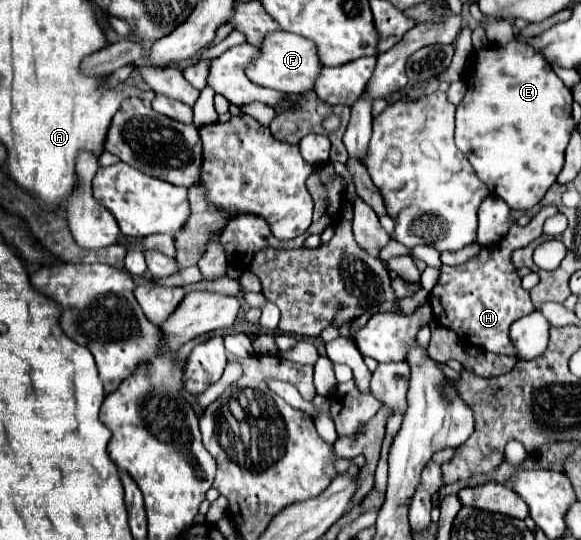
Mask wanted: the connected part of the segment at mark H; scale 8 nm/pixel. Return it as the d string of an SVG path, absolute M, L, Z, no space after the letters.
M541 211L529 221L527 227L514 223L499 243L481 247L477 257L461 265L441 265L441 275L429 299L435 321L441 327L455 331L459 341L465 345L473 345L481 351L491 351L497 355L515 357L515 349L509 339L509 327L515 319L535 311L535 307L529 299L529 293L521 287L521 279L515 275L511 253L535 241L541 235L545 219L551 215L555 215L555 211Z

